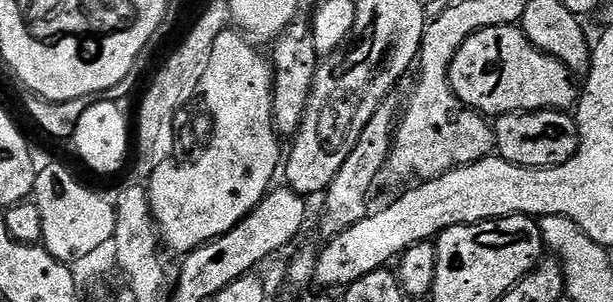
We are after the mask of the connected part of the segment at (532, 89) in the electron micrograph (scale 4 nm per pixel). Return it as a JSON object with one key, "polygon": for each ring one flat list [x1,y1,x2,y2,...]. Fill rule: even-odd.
{"polygon":[[503,25,501,27,485,27,482,31,478,31,472,37,468,37,468,41,464,41,464,45,460,45,460,49,454,55,454,59,450,62,450,84,456,93,456,97,465,107,470,107,473,111,477,111,486,117,497,117,507,115,508,113,516,113,517,111,557,111,559,109,570,109,575,106,576,100,580,94,579,88,574,87,575,76,564,66,560,60,554,59,550,55,546,55,539,48,530,43,525,33,514,25]]}

